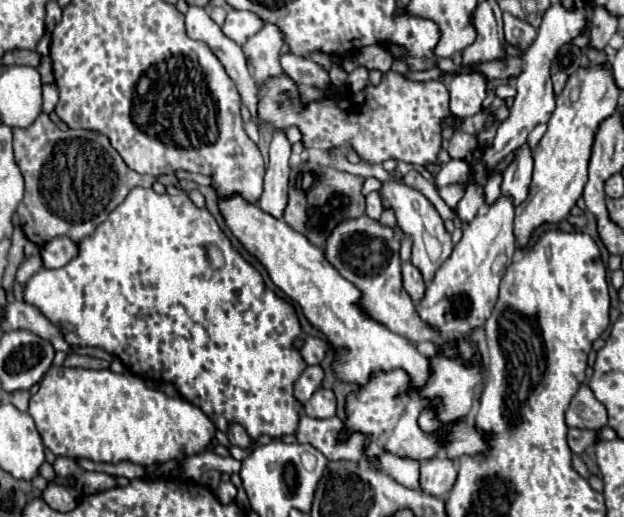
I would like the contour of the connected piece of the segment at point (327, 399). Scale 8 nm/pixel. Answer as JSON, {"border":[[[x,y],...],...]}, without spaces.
{"border":[[[319,388],[311,400],[305,404],[305,414],[311,418],[331,418],[335,416],[335,394],[333,390]]]}

